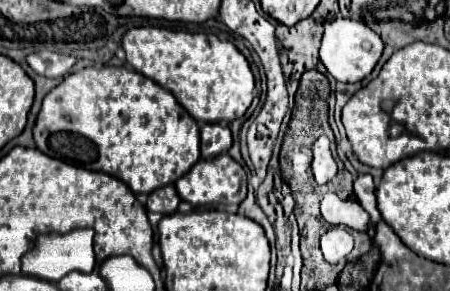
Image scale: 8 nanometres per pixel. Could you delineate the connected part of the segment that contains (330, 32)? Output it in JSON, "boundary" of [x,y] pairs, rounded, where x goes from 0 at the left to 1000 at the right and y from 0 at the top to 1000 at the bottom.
{"boundary":[[[744,62],[722,89],[722,117],[713,144],[713,213],[749,282],[789,289],[829,247],[829,234],[838,227],[851,186],[851,165],[856,151],[847,124],[820,103],[820,89],[811,89],[807,76],[780,62]]]}

